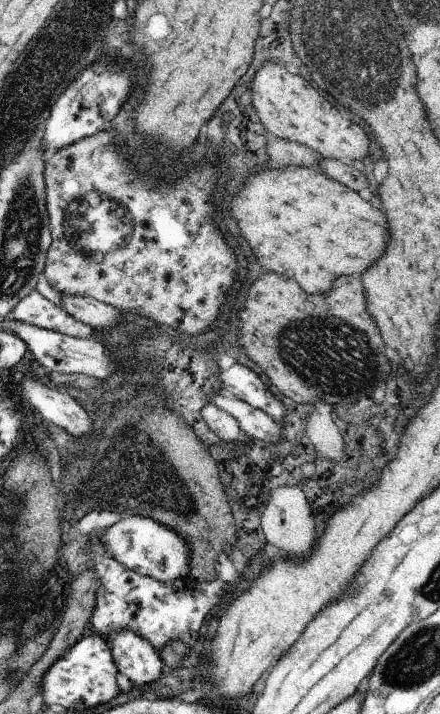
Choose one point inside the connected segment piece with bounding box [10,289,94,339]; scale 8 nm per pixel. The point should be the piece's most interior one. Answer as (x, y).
(34, 308)

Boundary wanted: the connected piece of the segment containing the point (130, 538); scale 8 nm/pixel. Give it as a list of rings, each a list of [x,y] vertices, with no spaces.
[[[130,516],[110,525],[99,542],[108,547],[108,555],[126,568],[160,582],[175,581],[190,576],[191,552],[186,539],[150,517]]]

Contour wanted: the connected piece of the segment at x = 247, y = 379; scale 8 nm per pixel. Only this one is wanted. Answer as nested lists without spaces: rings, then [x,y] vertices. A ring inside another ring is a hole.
[[[234,362],[228,368],[216,372],[216,376],[225,393],[247,402],[252,408],[264,410],[276,422],[282,422],[286,416],[287,406],[247,366]]]

